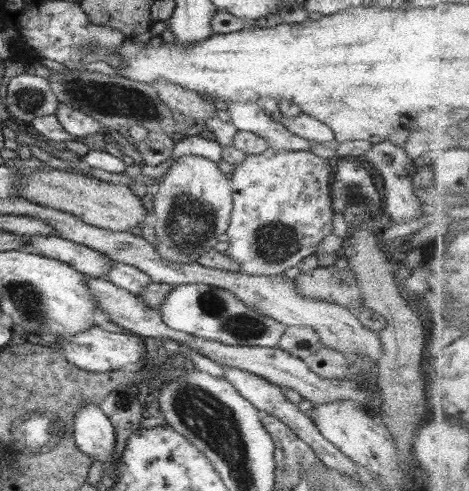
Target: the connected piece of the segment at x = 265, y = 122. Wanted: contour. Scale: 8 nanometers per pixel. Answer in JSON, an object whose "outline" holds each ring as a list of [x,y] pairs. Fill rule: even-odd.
{"outline":[[[260,100],[228,102],[227,113],[231,116],[230,122],[238,130],[247,130],[263,136],[269,142],[269,147],[275,150],[307,151],[314,144],[287,131],[275,120],[275,116],[267,115],[262,109]]]}

